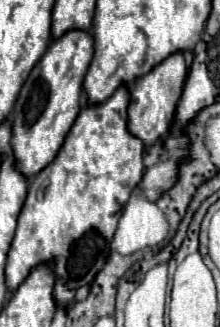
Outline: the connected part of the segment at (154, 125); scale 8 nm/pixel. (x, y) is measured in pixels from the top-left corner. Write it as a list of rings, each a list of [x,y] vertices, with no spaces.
[[[180,52],[168,56],[150,74],[146,74],[134,82],[134,88],[130,92],[130,104],[128,104],[128,130],[132,136],[136,136],[144,142],[146,150],[150,150],[154,144],[158,144],[164,138],[164,134],[170,130],[170,122],[174,118],[176,104],[182,96],[184,82],[186,82],[186,64],[184,64],[184,56]]]

